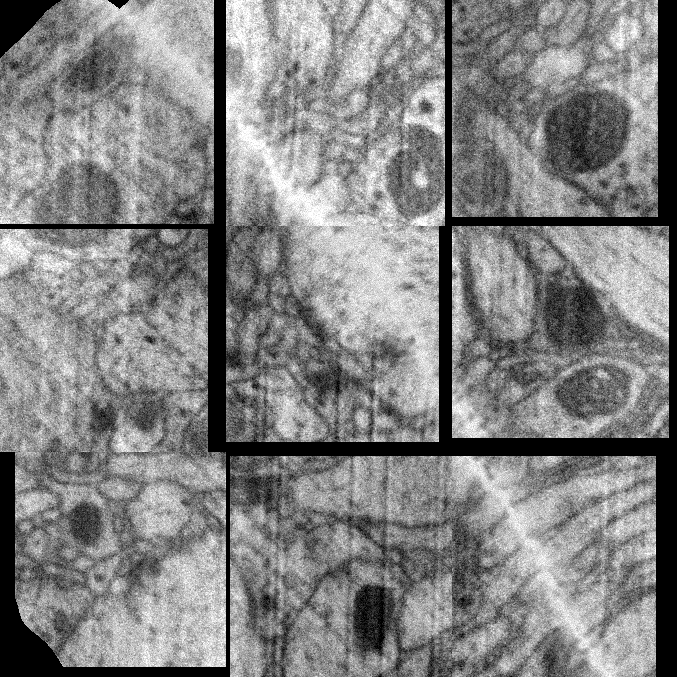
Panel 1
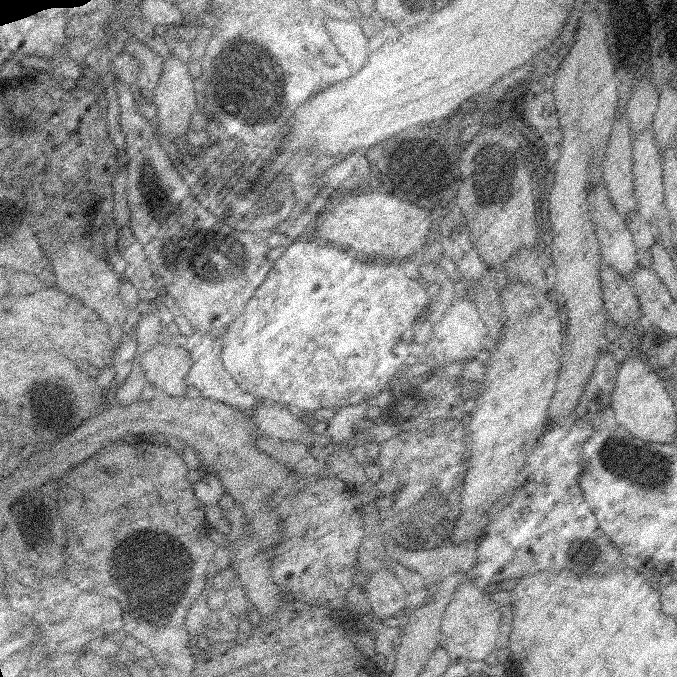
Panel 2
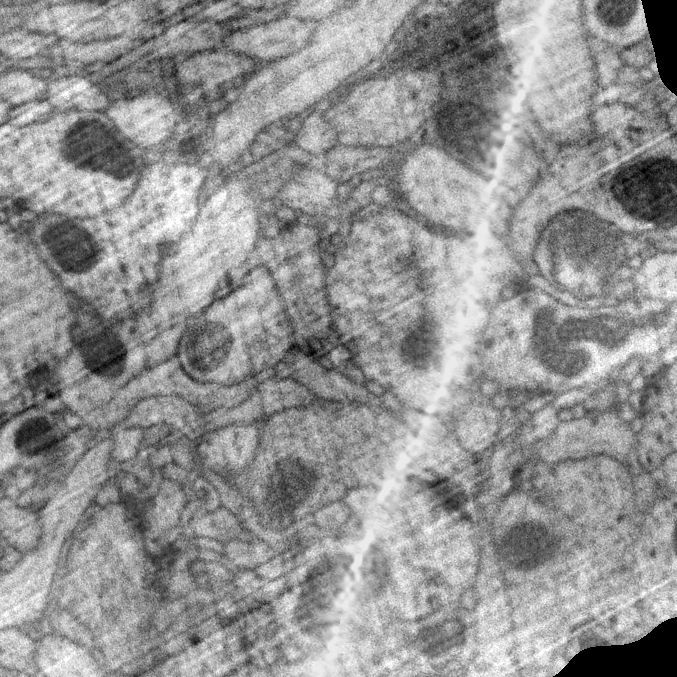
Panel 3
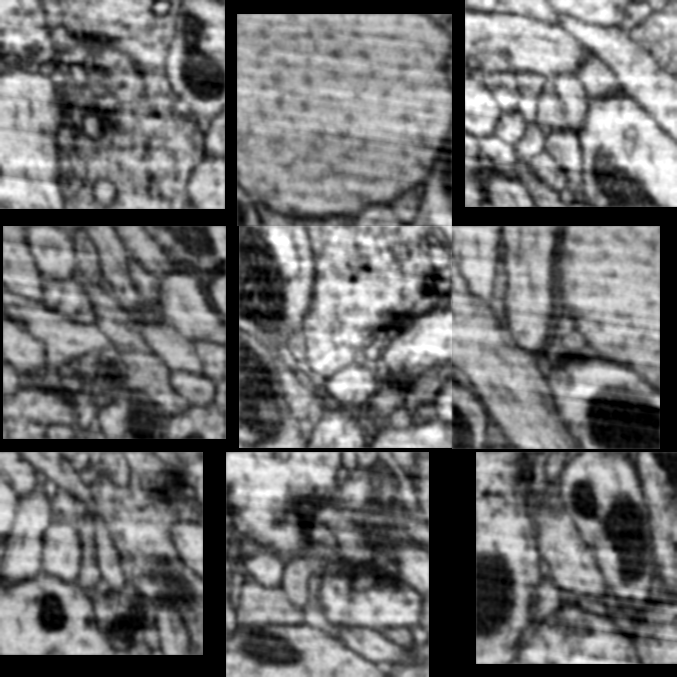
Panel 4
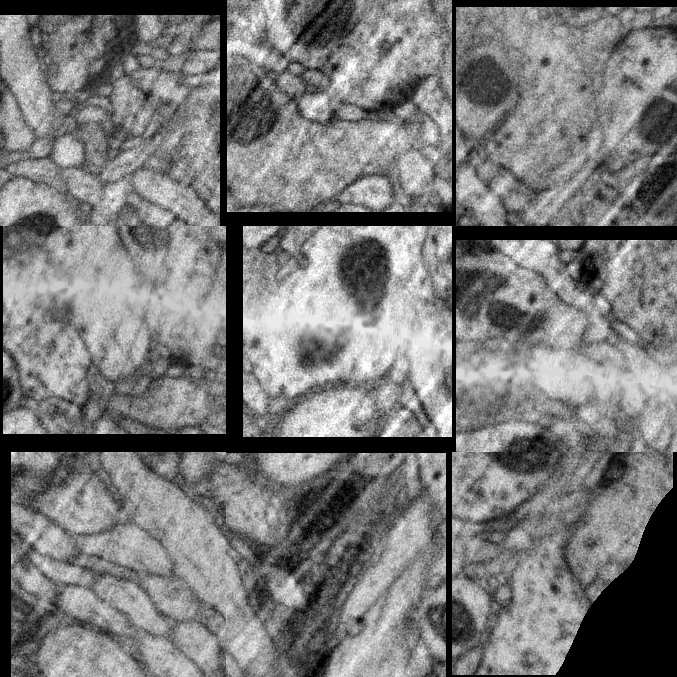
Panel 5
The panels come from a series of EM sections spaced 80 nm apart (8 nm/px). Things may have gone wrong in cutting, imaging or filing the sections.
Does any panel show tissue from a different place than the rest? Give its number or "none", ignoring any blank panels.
4

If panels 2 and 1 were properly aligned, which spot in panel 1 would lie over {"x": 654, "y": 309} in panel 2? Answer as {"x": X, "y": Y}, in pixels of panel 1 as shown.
{"x": 492, "y": 587}

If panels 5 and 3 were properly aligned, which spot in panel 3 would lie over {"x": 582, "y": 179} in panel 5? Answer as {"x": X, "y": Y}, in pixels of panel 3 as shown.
{"x": 631, "y": 470}

